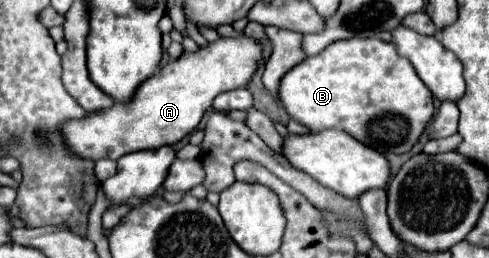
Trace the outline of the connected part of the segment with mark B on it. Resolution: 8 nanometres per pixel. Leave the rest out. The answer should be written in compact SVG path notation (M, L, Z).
M350 38L338 40L324 48L316 56L308 56L292 70L284 74L280 80L278 98L284 104L284 110L292 120L310 128L310 132L320 132L328 128L344 130L362 144L386 154L386 152L408 152L424 132L428 120L432 118L432 92L428 92L426 84L416 76L416 70L404 56L396 52L392 42L384 42L378 38Z

